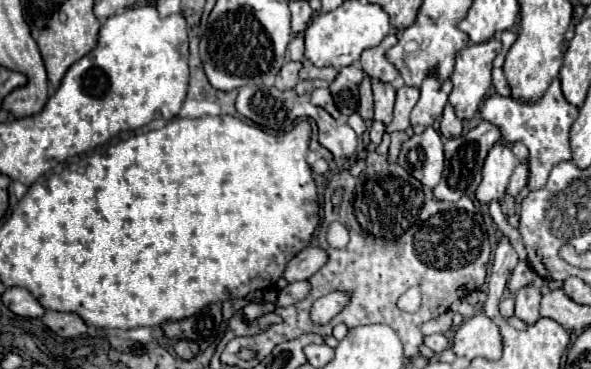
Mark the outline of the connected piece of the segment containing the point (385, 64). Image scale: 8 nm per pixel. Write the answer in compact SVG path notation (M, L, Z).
M391 32L391 34L387 34L381 40L381 44L363 50L359 62L361 62L363 72L367 76L375 76L375 78L379 78L383 82L393 82L399 76L397 68L385 58L385 50L391 48L391 46L395 46L395 42L397 42L397 36Z

